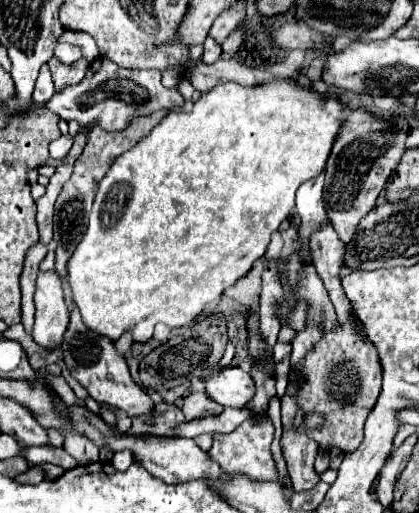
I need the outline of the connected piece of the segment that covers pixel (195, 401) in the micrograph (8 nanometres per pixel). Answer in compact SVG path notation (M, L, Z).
M191 392L185 400L183 400L183 414L187 420L199 418L199 416L217 416L223 412L223 406L217 404L215 400L211 400L207 396L207 392Z

